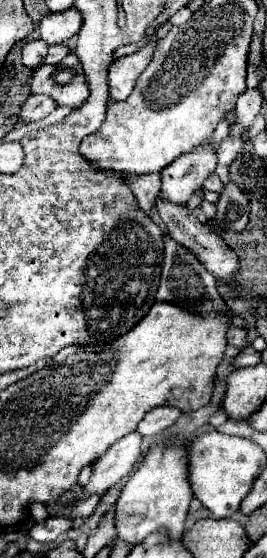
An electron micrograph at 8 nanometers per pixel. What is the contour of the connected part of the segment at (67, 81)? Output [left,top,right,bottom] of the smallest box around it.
[30,52,88,108]

